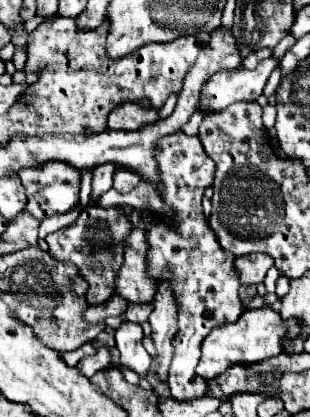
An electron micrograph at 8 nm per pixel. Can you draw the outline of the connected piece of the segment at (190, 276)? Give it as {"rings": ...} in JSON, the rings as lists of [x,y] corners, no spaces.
{"rings":[[[175,131],[157,143],[157,169],[161,171],[163,191],[161,201],[173,211],[173,215],[155,217],[157,225],[147,231],[149,251],[147,269],[149,279],[169,283],[173,297],[177,299],[177,335],[173,337],[173,363],[169,367],[167,385],[171,395],[179,401],[203,397],[207,393],[207,381],[195,373],[197,359],[201,355],[201,341],[213,327],[235,323],[241,313],[239,279],[233,271],[235,255],[229,255],[219,243],[213,231],[207,227],[207,219],[201,209],[203,191],[213,183],[215,163],[205,155],[197,137],[187,137],[183,131]]]}

